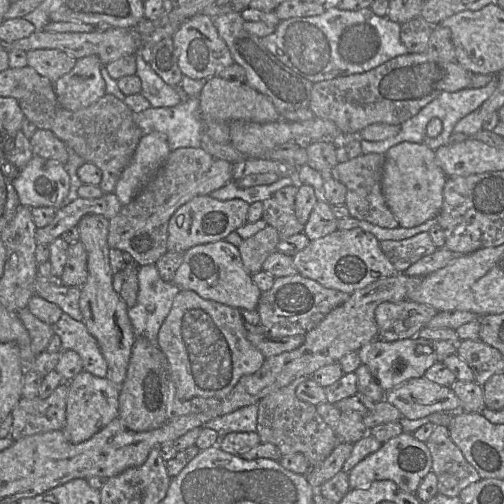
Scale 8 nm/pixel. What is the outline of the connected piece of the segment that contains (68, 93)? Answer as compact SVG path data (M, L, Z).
M91 55L76 59L71 71L54 83L59 107L71 111L87 108L106 94L106 83L101 75L102 63Z

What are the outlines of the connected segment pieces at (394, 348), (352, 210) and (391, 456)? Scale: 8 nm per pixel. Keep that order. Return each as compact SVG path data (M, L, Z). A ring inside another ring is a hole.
M418 336L395 341L374 339L363 345L359 351L361 363L365 364L382 389L387 392L411 378L424 376L425 371L436 361L433 350L435 340L420 338ZM419 345L423 346L422 352L417 352Z
M362 153L346 162L338 163L332 168L331 176L346 186L345 205L352 217L358 220L366 220L383 228L392 229L398 227L399 223L382 194L381 180L384 162L384 154Z
M412 433L401 434L382 443L381 447L358 462L348 473L350 489L368 487L372 482L392 480L400 489L416 493L422 479L431 471L432 456L425 442L415 438Z

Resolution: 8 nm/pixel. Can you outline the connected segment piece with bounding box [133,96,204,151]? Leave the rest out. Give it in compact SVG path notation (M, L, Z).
M189 97L174 107L150 107L133 113L133 119L143 134L153 131L165 134L171 151L201 146L204 123L199 97Z

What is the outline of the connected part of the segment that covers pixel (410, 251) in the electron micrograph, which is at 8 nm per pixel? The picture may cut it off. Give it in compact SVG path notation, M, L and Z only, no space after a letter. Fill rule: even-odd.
M420 232L402 240L383 240L379 243L383 253L393 264L396 271L401 273L419 259L432 254L437 249L429 232Z

